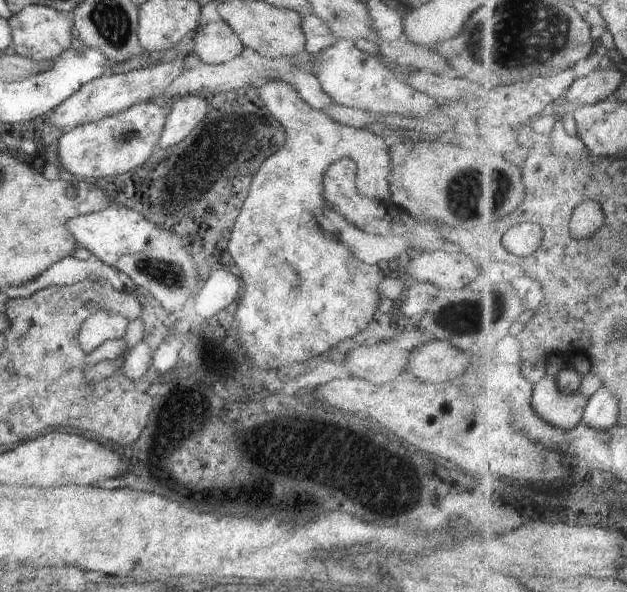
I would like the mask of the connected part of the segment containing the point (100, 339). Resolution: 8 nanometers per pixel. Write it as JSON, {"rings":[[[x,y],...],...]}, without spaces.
{"rings":[[[101,311],[83,321],[79,331],[80,345],[85,353],[91,353],[107,339],[121,339],[128,327],[128,320],[122,315]]]}

